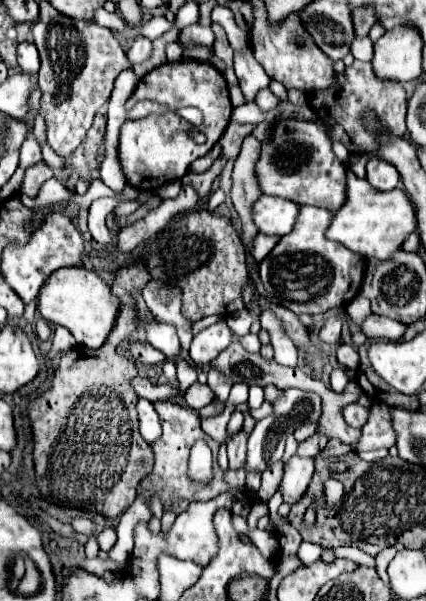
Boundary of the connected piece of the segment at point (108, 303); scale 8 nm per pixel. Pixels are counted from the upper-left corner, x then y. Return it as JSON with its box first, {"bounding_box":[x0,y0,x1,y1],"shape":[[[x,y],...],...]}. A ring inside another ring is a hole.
{"bounding_box":[37,268,119,348],"shape":[[[59,268],[47,278],[37,300],[37,308],[47,322],[65,326],[75,340],[87,348],[101,348],[119,316],[119,298],[103,278],[87,268]]]}

